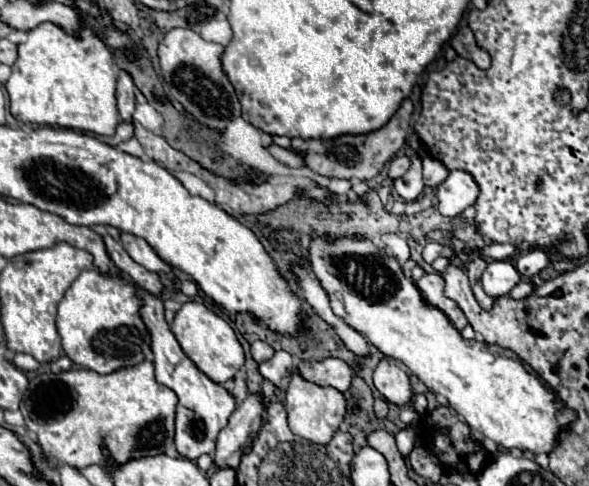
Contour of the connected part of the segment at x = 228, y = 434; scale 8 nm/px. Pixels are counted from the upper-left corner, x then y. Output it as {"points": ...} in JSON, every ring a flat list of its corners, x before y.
{"points":[[248,393,248,397,230,415,228,425,220,431,216,443,214,463,218,467,238,467,238,459,262,427,262,405,262,393]]}

